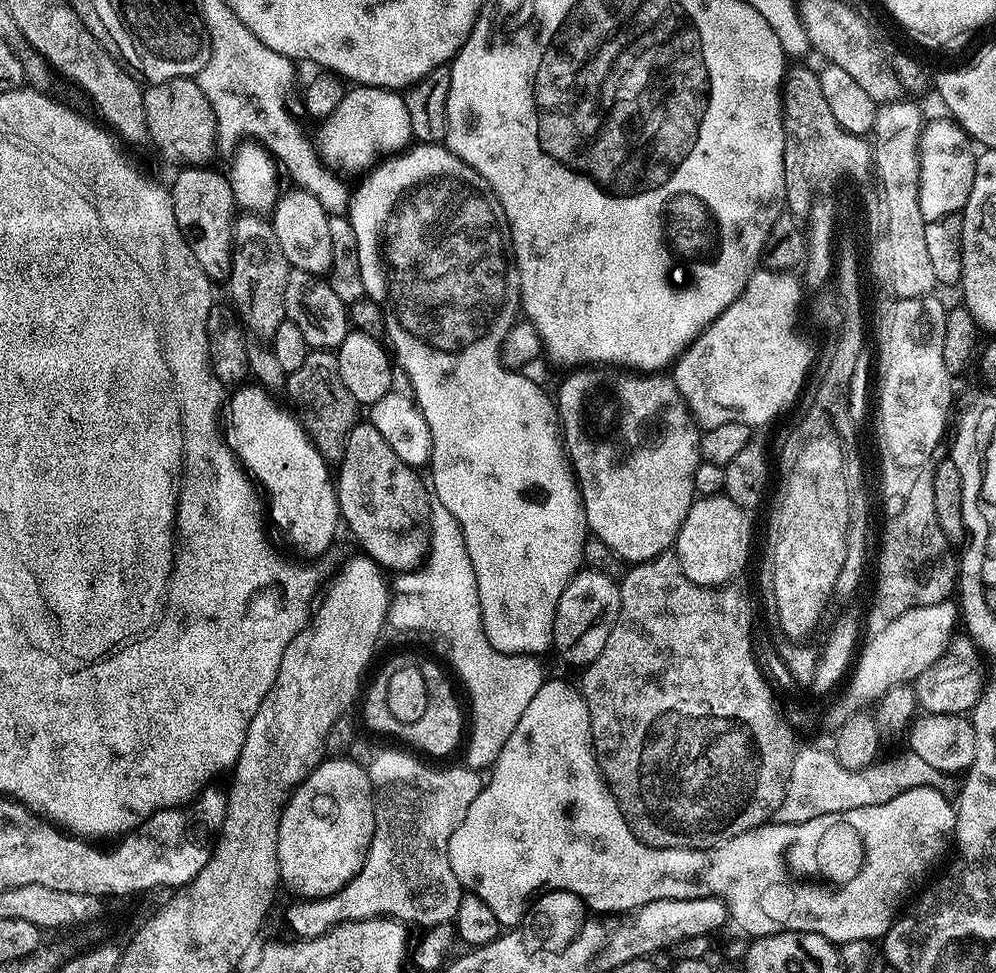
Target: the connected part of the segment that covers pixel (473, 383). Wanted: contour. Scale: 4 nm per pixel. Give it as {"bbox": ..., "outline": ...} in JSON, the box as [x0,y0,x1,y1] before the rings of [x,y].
{"bbox":[347,143,589,654],"outline":[[[417,143],[416,148],[412,148],[409,152],[404,152],[401,156],[389,155],[387,158],[381,159],[369,171],[368,177],[361,182],[357,188],[351,193],[351,200],[348,203],[347,217],[348,221],[354,226],[354,238],[358,238],[358,266],[362,266],[362,286],[364,287],[365,297],[373,300],[375,304],[380,306],[381,312],[384,314],[383,335],[388,335],[386,339],[387,347],[390,349],[391,355],[394,357],[394,364],[397,369],[404,371],[406,379],[412,383],[410,387],[411,395],[416,401],[416,405],[422,410],[422,414],[426,418],[426,426],[430,426],[430,438],[432,439],[432,459],[430,461],[430,469],[432,468],[432,484],[430,480],[430,488],[434,495],[438,498],[438,502],[442,502],[442,506],[446,506],[448,515],[453,516],[458,522],[458,526],[464,535],[466,542],[466,550],[470,554],[470,562],[474,566],[474,574],[478,582],[478,596],[480,598],[480,609],[482,610],[484,630],[489,637],[496,636],[512,636],[511,647],[520,654],[541,654],[540,652],[549,651],[552,648],[552,627],[554,626],[554,618],[556,617],[556,607],[558,606],[558,598],[562,598],[562,590],[566,590],[566,586],[576,577],[576,573],[581,571],[584,564],[584,543],[589,538],[588,519],[584,513],[584,503],[580,497],[580,488],[576,484],[576,478],[572,474],[572,469],[568,462],[568,457],[564,454],[564,442],[560,435],[560,426],[556,415],[556,406],[551,395],[544,396],[544,392],[532,380],[527,380],[524,374],[516,370],[509,370],[504,367],[504,359],[500,356],[507,335],[510,334],[516,321],[522,312],[520,302],[520,291],[522,290],[522,282],[520,281],[520,271],[516,265],[516,253],[512,248],[512,230],[508,227],[508,219],[504,213],[502,202],[498,198],[498,194],[490,186],[490,182],[486,182],[486,178],[482,178],[482,174],[478,174],[478,170],[474,170],[464,160],[459,160],[447,146],[439,144],[422,144]]]}

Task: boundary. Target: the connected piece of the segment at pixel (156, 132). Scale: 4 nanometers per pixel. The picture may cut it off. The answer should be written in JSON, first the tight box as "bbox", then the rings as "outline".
{"bbox":[144,76,218,166],"outline":[[[179,76],[161,84],[148,84],[144,88],[146,126],[151,147],[156,147],[175,166],[208,166],[218,156],[216,120],[210,102],[199,88],[195,79]]]}

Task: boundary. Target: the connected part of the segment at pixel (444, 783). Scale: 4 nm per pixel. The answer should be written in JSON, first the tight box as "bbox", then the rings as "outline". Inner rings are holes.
{"bbox":[288,750,482,940],"outline":[[[380,750],[375,753],[373,764],[366,770],[368,781],[372,784],[372,795],[376,806],[374,838],[366,854],[366,862],[362,870],[358,870],[356,877],[334,895],[319,900],[300,898],[292,902],[296,904],[288,908],[288,928],[296,935],[293,937],[313,940],[316,936],[328,935],[340,924],[377,918],[399,921],[405,926],[421,924],[424,928],[436,928],[439,924],[451,925],[455,921],[462,889],[460,880],[454,878],[454,870],[450,870],[448,853],[450,836],[454,834],[454,830],[458,830],[458,826],[462,826],[462,818],[466,818],[466,810],[470,810],[470,802],[478,798],[482,787],[482,776],[479,771],[467,766],[427,768],[423,764],[425,763],[423,759],[417,758],[411,751],[408,752],[381,752]]]}

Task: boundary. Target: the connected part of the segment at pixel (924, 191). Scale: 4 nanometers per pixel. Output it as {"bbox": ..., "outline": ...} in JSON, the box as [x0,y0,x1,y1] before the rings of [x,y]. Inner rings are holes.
{"bbox":[920,119,977,221],"outline":[[[929,119],[924,127],[923,135],[920,136],[920,205],[925,221],[963,213],[966,202],[970,198],[970,186],[974,186],[977,153],[972,152],[973,141],[955,120],[943,119]]]}

